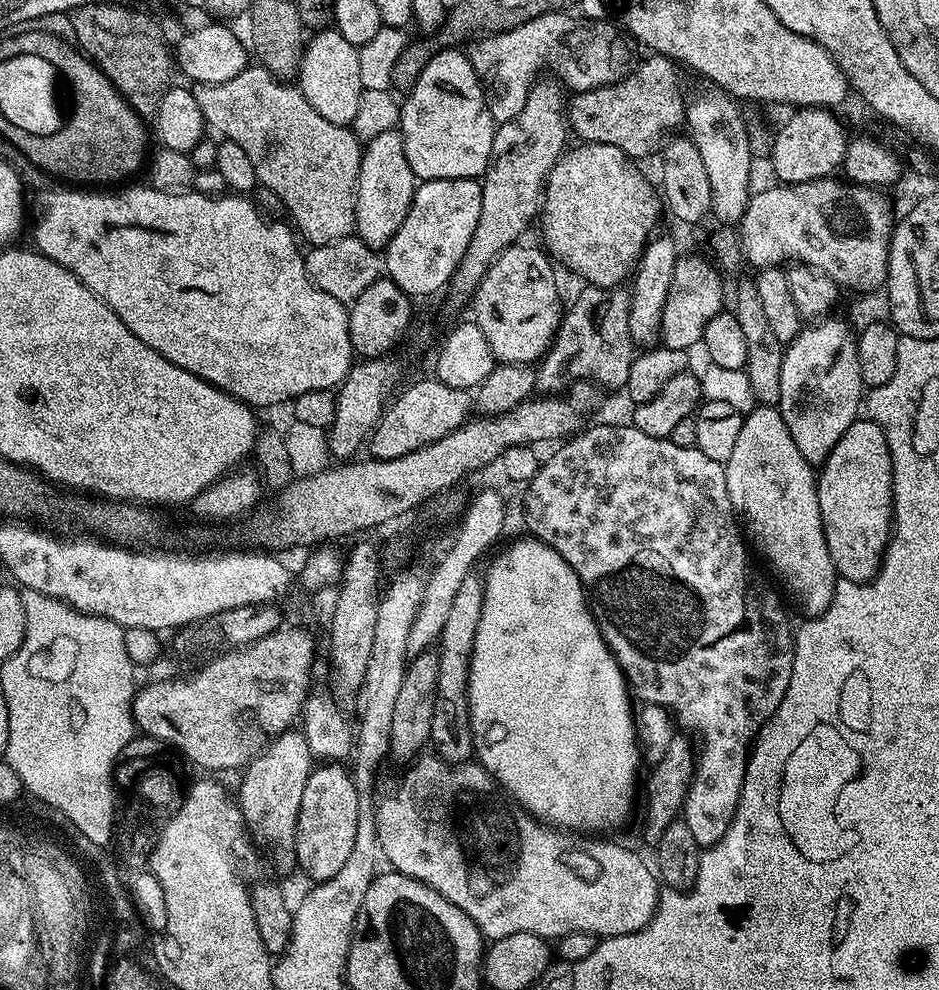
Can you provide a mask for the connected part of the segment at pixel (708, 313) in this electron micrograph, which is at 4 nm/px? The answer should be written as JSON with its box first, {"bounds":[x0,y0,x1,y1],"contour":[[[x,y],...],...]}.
{"bounds":[658,255,725,350],"contour":[[[681,255],[677,259],[670,294],[666,294],[666,306],[662,306],[658,340],[670,350],[695,349],[695,344],[697,347],[703,341],[706,322],[710,322],[710,318],[725,307],[724,288],[720,285],[721,273],[711,263],[704,264],[703,258],[698,255]]]}

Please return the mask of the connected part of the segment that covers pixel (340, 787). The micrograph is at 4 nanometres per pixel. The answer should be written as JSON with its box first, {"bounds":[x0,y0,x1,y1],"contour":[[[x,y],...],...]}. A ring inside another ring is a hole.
{"bounds":[296,762,358,882],"contour":[[[340,762],[321,765],[313,767],[308,776],[296,823],[296,863],[312,882],[329,880],[342,870],[350,850],[354,850],[354,834],[358,834],[358,794],[353,775]]]}

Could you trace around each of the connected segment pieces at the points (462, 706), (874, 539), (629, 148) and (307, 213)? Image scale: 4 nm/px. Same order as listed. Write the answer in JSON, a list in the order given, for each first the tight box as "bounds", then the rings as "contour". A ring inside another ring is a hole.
[{"bounds":[430,575,484,762],"contour":[[[479,575],[462,578],[462,586],[454,593],[446,622],[442,626],[435,649],[438,658],[438,694],[434,694],[434,722],[430,725],[430,741],[435,755],[449,762],[468,762],[473,759],[472,731],[468,713],[468,667],[474,646],[474,634],[478,630],[478,618],[482,616],[484,582]]]},{"bounds":[818,418,892,584],"contour":[[[857,418],[819,467],[818,510],[830,558],[843,579],[866,584],[879,572],[892,534],[892,455],[886,434],[870,418]]]},{"bounds":[566,54,686,158],"contour":[[[659,54],[649,57],[649,60],[641,59],[632,73],[617,84],[606,84],[571,97],[566,115],[571,131],[575,135],[577,132],[581,141],[618,146],[618,150],[625,152],[629,158],[637,158],[650,155],[656,147],[657,151],[666,137],[675,133],[679,124],[681,127],[685,123],[686,95],[677,61]]]},{"bounds":[195,66,362,245],"contour":[[[261,66],[244,68],[242,74],[230,78],[230,82],[199,85],[195,93],[205,123],[220,132],[223,139],[232,140],[246,150],[257,181],[265,184],[263,187],[272,192],[281,205],[288,207],[295,231],[301,237],[304,235],[309,245],[338,242],[338,238],[350,235],[349,230],[356,227],[356,183],[360,177],[362,151],[362,140],[351,132],[351,127],[335,125],[322,118],[295,83],[285,82]],[[340,223],[348,228],[340,228]]]}]

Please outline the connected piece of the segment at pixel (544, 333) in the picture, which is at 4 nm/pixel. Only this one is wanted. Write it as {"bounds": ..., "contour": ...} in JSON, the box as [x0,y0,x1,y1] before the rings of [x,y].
{"bounds":[474,247,562,366],"contour":[[[520,247],[507,248],[482,278],[474,294],[475,327],[490,342],[499,363],[532,366],[552,346],[560,328],[562,305],[554,286],[553,261],[539,247]]]}

